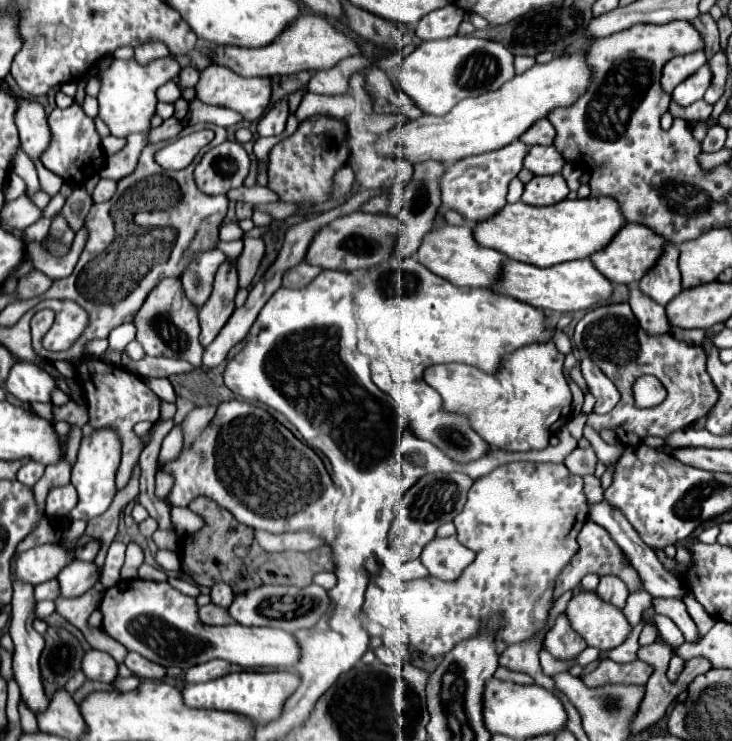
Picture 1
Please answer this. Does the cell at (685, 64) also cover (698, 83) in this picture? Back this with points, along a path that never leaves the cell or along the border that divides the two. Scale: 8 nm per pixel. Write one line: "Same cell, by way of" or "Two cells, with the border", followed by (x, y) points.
Two cells, with the border (671, 94), (684, 79), (694, 75), (707, 62)

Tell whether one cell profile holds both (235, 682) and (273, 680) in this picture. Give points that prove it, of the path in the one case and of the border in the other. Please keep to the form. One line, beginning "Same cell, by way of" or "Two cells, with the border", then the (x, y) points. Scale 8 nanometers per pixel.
Same cell, by way of (243, 686), (250, 677)

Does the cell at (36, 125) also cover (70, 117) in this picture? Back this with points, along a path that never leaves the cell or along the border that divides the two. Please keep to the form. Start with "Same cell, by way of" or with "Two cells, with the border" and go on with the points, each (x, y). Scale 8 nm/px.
Two cells, with the border (41, 160), (41, 158), (45, 155), (45, 152), (47, 152), (48, 147), (51, 145), (52, 142), (52, 132), (50, 131), (48, 125), (47, 116)

